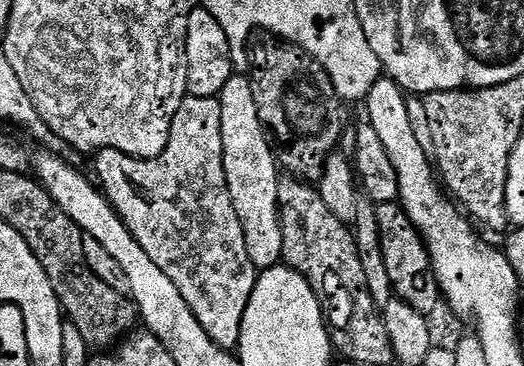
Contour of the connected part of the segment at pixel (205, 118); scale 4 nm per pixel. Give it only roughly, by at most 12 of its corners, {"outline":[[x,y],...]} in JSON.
{"outline":[[219,98],[156,159],[103,152],[128,232],[208,335],[239,348],[258,268]]}

